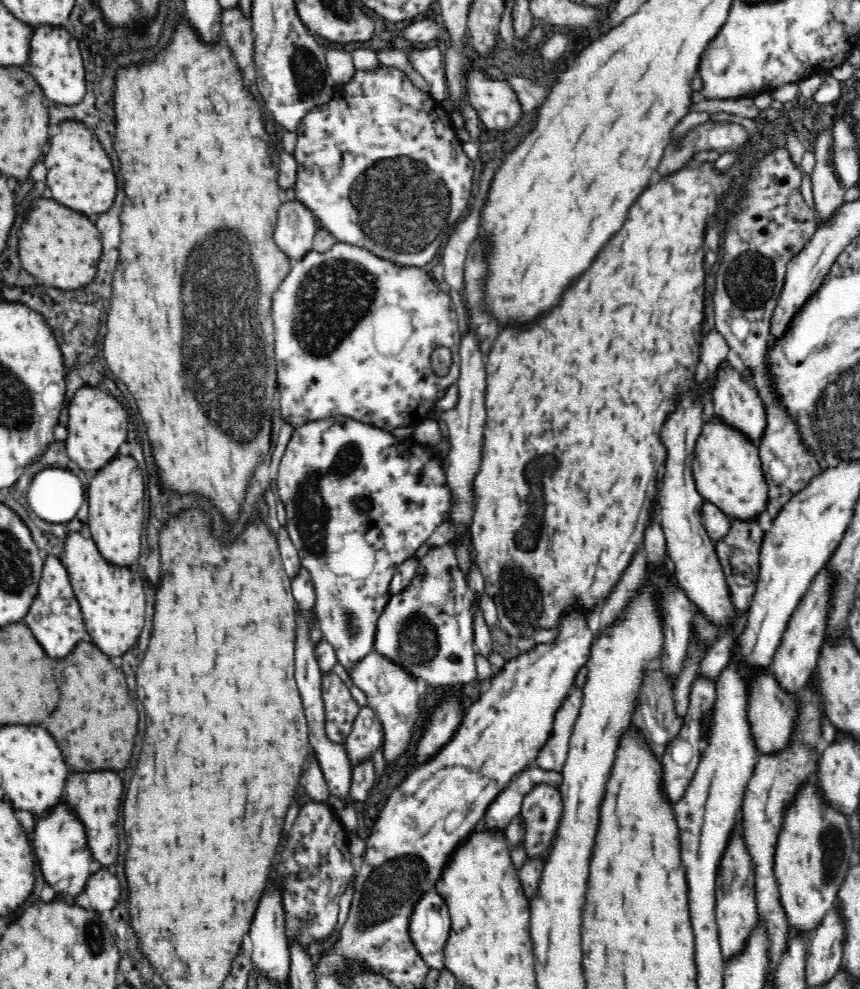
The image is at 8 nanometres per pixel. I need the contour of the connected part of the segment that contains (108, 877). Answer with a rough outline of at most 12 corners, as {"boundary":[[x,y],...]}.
{"boundary":[[98,866],[86,883],[94,910],[112,910],[122,892],[120,880]]}

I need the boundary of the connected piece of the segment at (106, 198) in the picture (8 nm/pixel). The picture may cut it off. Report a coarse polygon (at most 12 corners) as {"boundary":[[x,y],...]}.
{"boundary":[[84,123],[60,124],[44,156],[52,198],[102,214],[118,190]]}

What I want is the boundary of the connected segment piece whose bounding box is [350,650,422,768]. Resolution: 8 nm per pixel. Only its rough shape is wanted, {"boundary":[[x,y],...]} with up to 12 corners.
{"boundary":[[376,650],[350,678],[381,722],[388,768],[416,730],[422,686]]}

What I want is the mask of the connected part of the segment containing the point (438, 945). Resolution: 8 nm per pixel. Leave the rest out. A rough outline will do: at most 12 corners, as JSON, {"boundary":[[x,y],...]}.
{"boundary":[[428,891],[410,915],[409,935],[430,968],[445,967],[451,918]]}

